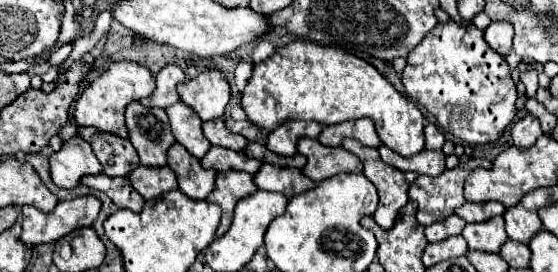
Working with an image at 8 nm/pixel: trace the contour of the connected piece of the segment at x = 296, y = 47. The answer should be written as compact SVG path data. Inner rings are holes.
M293 41L277 49L267 61L253 67L253 77L243 89L241 107L247 119L261 129L273 131L289 119L335 125L369 117L389 149L399 155L415 155L425 149L425 119L421 109L403 97L371 63L337 47L313 41Z

